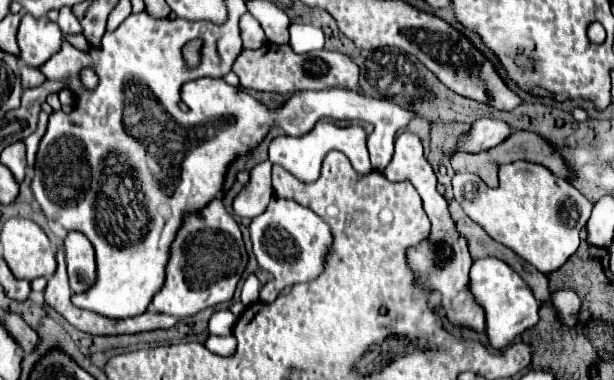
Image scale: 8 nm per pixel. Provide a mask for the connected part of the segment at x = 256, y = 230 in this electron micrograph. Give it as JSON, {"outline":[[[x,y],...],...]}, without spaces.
{"outline":[[[271,199],[267,211],[251,221],[251,241],[261,269],[275,277],[281,287],[307,283],[321,275],[329,251],[333,249],[331,227],[319,219],[309,207],[289,199]]]}

